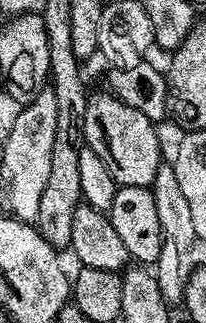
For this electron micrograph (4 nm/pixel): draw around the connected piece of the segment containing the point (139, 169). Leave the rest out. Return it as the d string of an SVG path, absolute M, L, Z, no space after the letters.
M91 94L86 100L86 108L82 114L82 137L85 146L90 147L92 153L96 153L96 157L100 157L100 161L104 161L108 173L112 173L112 177L119 187L153 188L158 166L164 161L162 147L158 144L158 135L154 129L156 129L155 122L150 121L131 105L126 105L114 94Z

